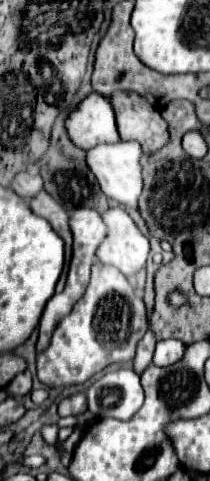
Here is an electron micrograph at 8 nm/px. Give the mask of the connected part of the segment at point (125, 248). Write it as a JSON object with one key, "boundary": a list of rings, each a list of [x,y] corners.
{"boundary":[[[122,207],[106,211],[104,221],[108,225],[108,235],[98,247],[96,257],[104,265],[120,269],[126,277],[136,275],[146,267],[146,259],[150,253],[148,237],[140,233],[136,223]]]}

